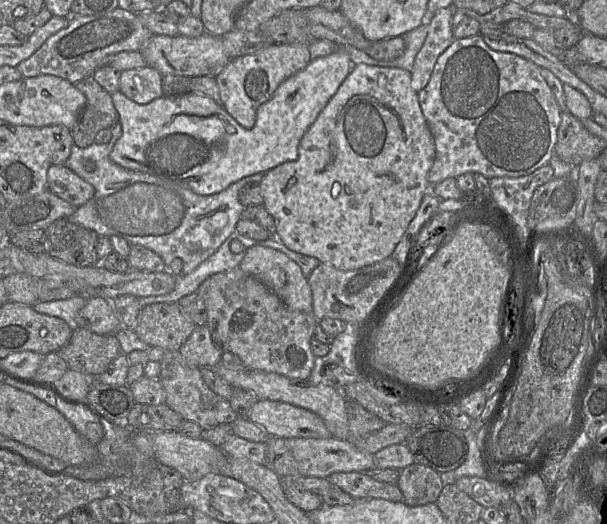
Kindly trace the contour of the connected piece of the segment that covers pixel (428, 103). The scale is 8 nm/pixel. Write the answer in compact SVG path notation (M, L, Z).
M483 37L455 39L439 56L428 84L418 92L419 104L435 143L435 160L428 182L435 185L464 173L480 173L487 179L517 178L550 164L561 123L561 110L535 63L511 52L490 48Z

